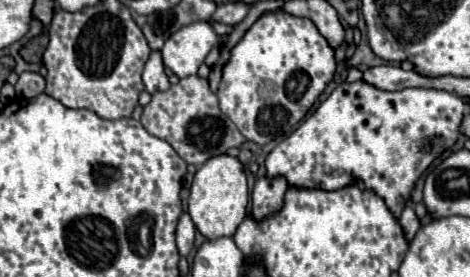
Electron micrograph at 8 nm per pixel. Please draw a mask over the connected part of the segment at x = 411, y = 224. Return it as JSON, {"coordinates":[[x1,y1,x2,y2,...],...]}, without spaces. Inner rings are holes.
{"coordinates":[[412,199,406,203,406,207,404,207,404,211,402,211,402,215,400,215,400,223,402,223,402,227,404,227,404,231,406,231,406,239,410,241,414,235,416,235,416,231,420,229,420,219,416,217,416,213,414,213,414,203,412,203]]}

